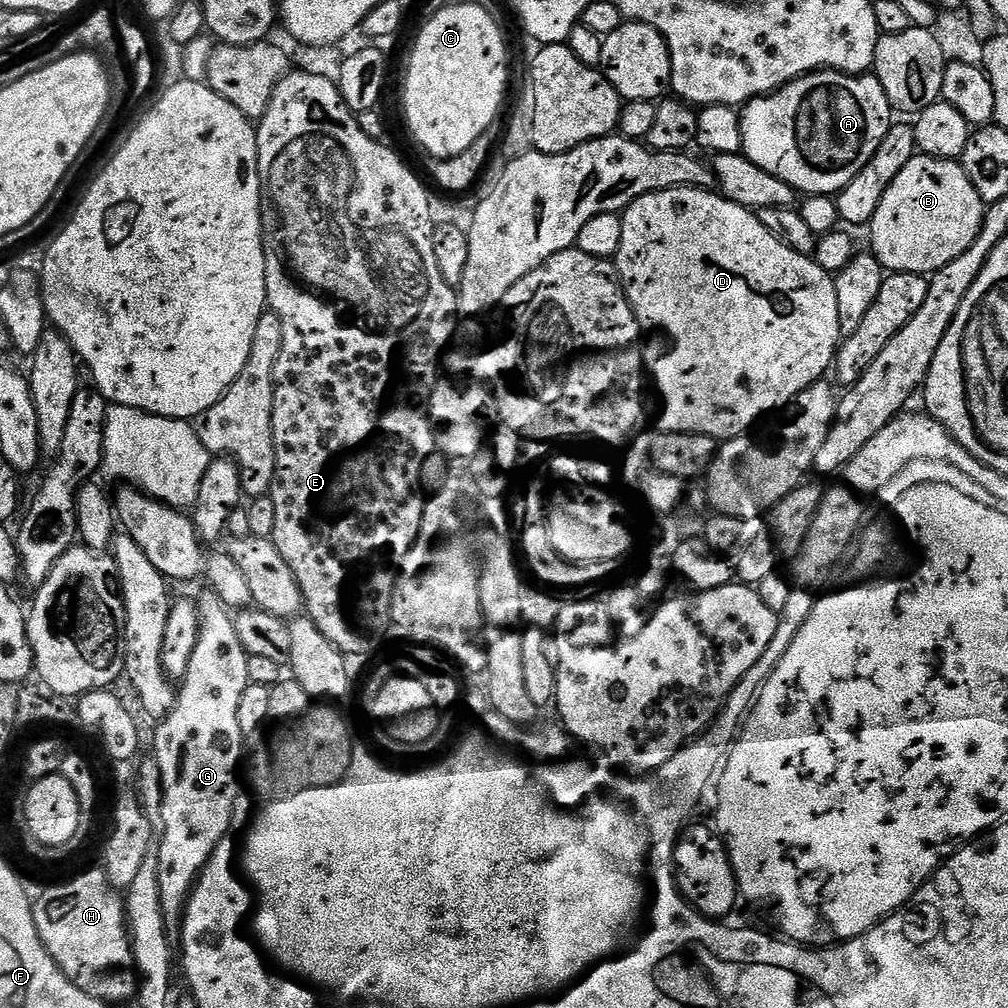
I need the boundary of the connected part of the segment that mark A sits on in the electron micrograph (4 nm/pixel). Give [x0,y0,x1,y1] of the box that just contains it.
[740,70,894,196]

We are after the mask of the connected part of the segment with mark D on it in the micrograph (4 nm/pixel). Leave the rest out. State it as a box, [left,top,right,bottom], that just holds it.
[614,188,842,438]

